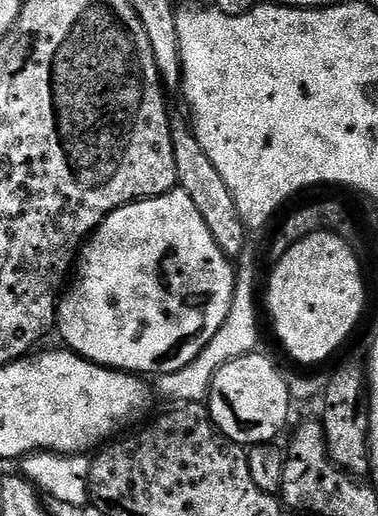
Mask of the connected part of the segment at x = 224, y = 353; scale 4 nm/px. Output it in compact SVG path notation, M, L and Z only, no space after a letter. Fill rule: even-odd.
M244 251L237 259L237 272L235 274L235 294L231 300L231 310L217 335L181 371L164 373L158 378L159 393L171 403L203 403L211 392L211 384L221 367L238 357L244 357L247 353L256 352L259 345L259 309L255 306L255 257L251 251Z

